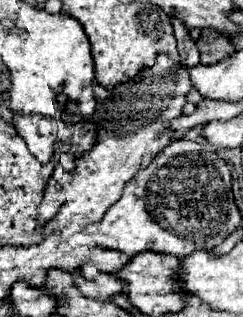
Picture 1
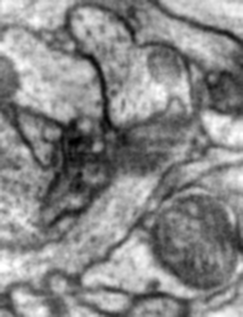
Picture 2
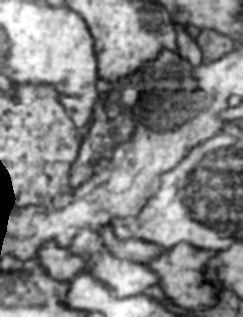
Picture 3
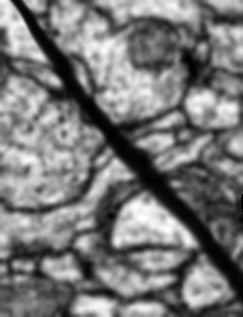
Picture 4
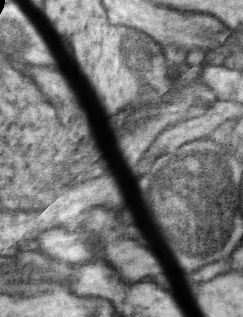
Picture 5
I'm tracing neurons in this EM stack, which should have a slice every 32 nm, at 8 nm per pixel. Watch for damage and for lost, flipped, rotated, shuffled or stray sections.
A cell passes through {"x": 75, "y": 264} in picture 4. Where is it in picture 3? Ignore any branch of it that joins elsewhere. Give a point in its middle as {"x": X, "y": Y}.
{"x": 60, "y": 264}

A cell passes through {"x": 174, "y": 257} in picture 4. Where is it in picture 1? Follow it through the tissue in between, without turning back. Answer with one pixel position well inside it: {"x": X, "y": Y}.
{"x": 104, "y": 260}

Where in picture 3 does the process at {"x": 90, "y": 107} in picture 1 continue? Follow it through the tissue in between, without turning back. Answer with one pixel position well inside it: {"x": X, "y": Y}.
{"x": 31, "y": 44}

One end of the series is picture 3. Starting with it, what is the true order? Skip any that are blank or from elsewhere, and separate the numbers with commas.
3, 1, 2, 5, 4

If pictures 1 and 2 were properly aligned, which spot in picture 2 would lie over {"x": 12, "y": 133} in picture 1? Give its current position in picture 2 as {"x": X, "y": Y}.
{"x": 17, "y": 136}

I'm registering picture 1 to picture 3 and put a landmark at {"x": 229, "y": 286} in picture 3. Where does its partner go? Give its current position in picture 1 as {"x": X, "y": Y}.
{"x": 190, "y": 292}

